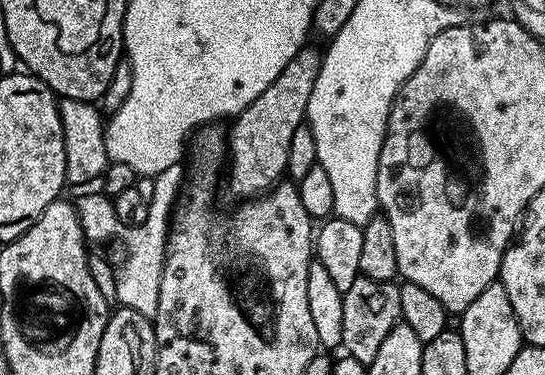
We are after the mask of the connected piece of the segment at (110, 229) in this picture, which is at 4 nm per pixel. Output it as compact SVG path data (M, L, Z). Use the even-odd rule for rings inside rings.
M162 177L155 182L154 195L150 199L150 217L135 227L122 224L120 217L116 217L113 202L105 194L82 195L76 199L82 233L91 244L102 245L98 243L122 239L122 251L126 256L116 267L116 300L121 306L140 313L148 320L153 320L160 305L160 277L166 260L166 237L170 230L172 204L180 195L177 181L170 178L174 177Z

